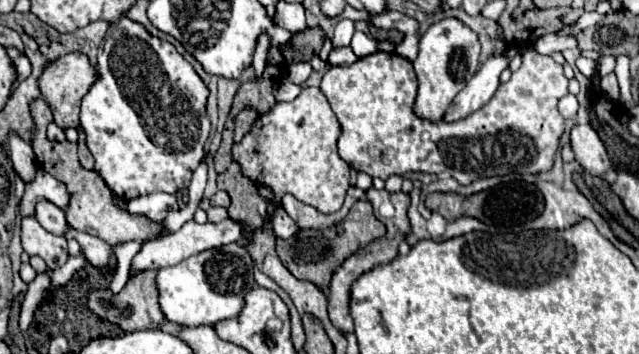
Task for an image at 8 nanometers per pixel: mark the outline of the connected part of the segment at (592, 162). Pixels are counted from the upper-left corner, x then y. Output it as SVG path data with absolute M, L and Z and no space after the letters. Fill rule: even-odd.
M576 123L570 129L570 143L576 155L576 161L592 175L602 177L610 169L610 157L606 153L604 143L600 141L598 133L586 123Z

